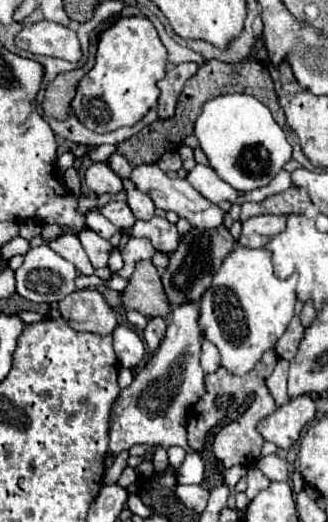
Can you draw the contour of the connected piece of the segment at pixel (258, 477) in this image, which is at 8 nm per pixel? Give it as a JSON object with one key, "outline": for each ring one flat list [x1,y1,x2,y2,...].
{"outline":[[251,466,251,468,249,468,249,474,247,474,247,490,245,490,247,498,253,500,253,498,255,498,261,490,265,490,269,484,271,484,271,482,267,480,267,476,265,476,259,468]]}

